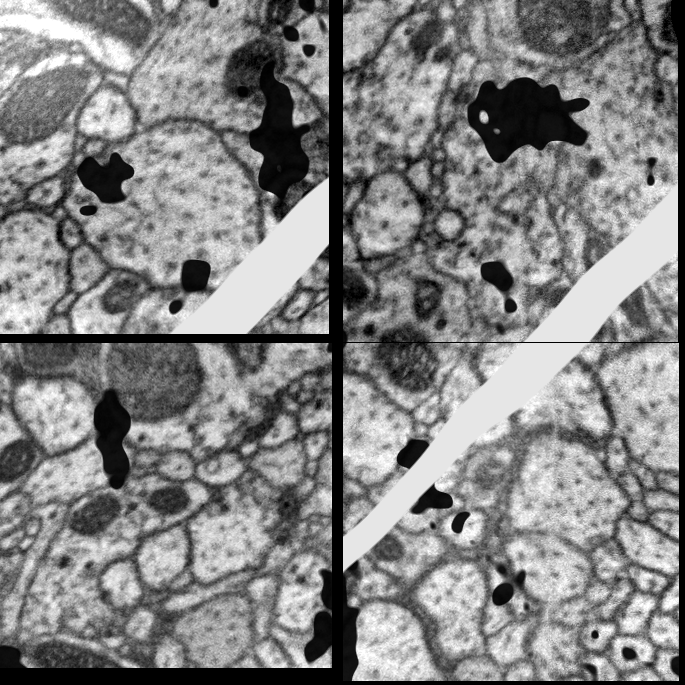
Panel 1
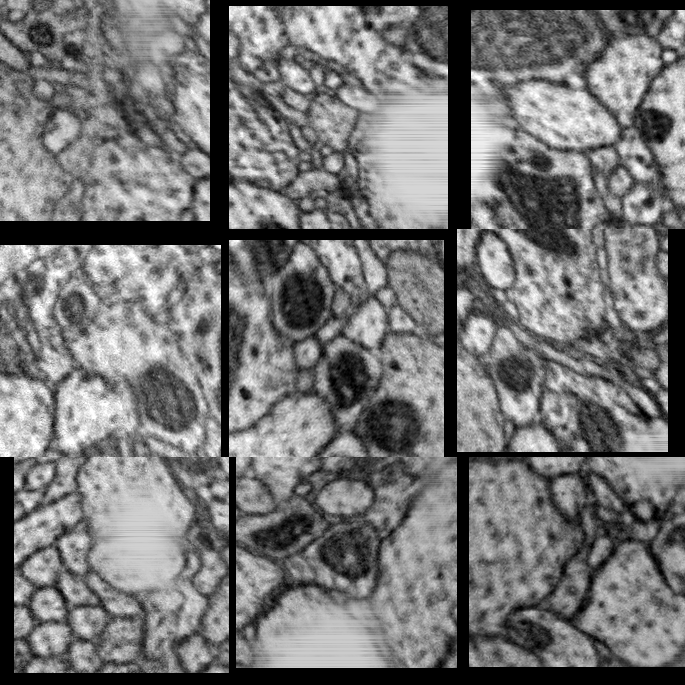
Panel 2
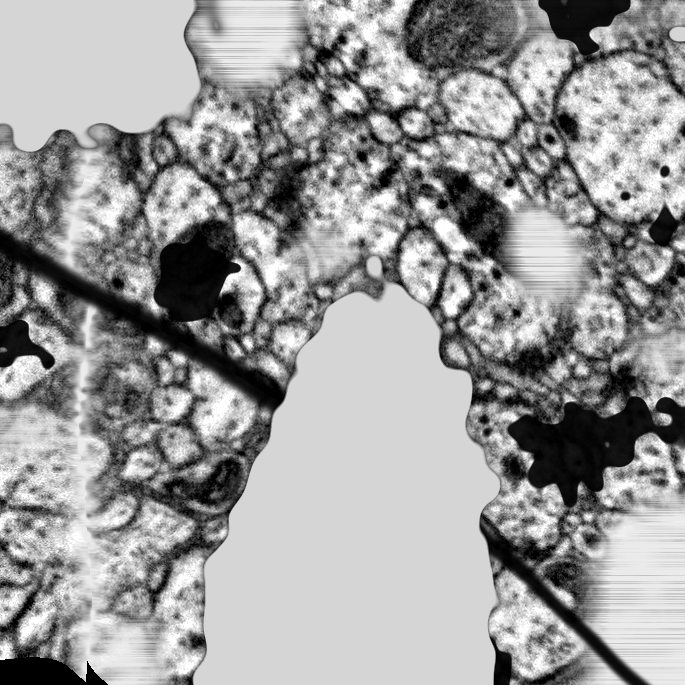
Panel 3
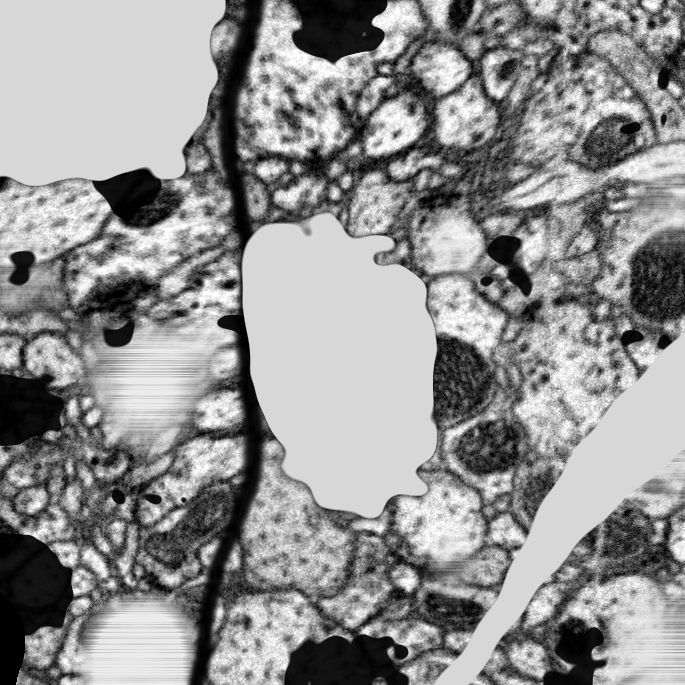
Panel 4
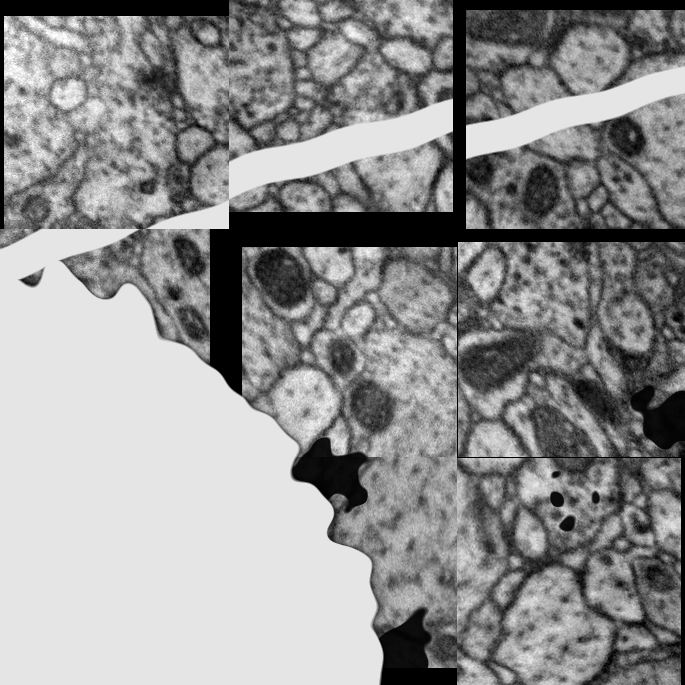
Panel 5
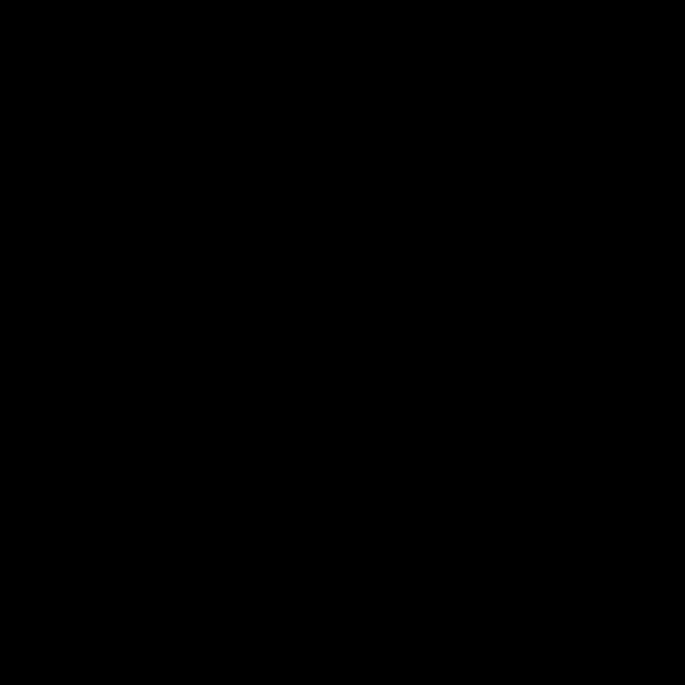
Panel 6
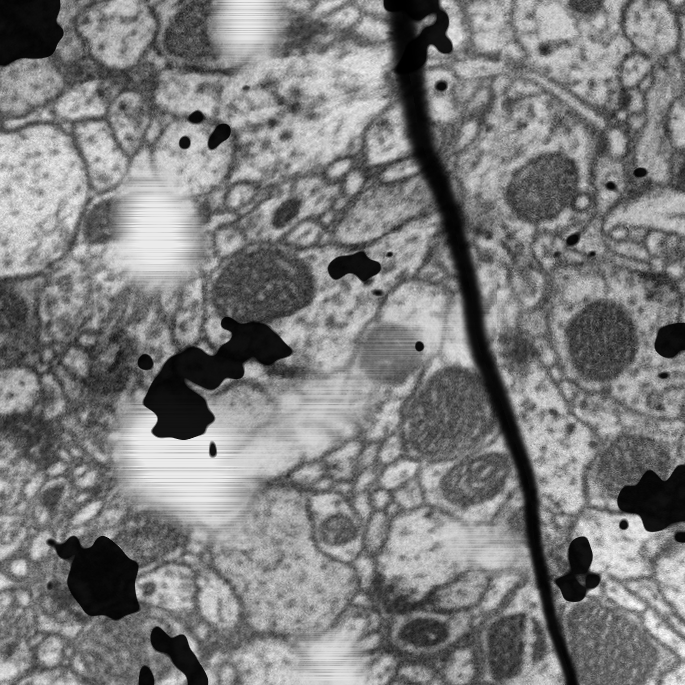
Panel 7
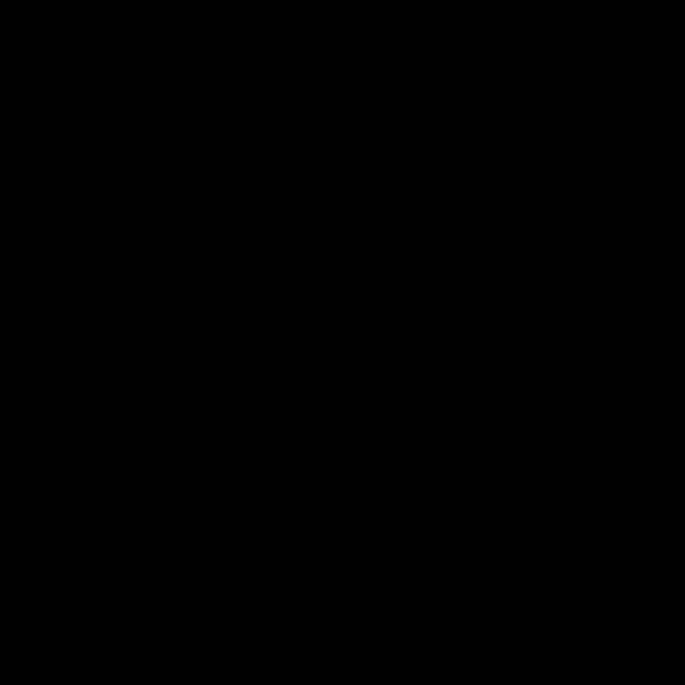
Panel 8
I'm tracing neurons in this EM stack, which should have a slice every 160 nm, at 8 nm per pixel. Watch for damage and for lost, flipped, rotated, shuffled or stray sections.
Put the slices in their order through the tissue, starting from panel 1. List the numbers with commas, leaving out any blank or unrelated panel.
1, 5, 2, 3, 4, 7

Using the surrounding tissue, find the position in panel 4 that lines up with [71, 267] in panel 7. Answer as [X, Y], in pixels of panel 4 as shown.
[109, 250]

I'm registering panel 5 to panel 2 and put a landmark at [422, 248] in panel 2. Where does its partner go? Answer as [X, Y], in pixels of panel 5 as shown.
[423, 266]

